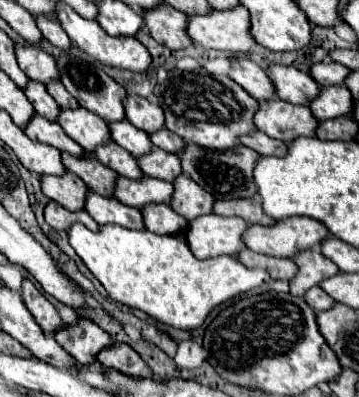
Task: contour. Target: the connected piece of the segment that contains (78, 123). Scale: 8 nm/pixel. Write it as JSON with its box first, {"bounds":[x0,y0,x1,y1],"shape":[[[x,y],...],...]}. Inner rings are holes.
{"bounds":[58,107,112,153],"shape":[[[84,107],[62,109],[58,123],[78,145],[82,145],[90,153],[94,153],[96,147],[112,141],[108,123]]]}

